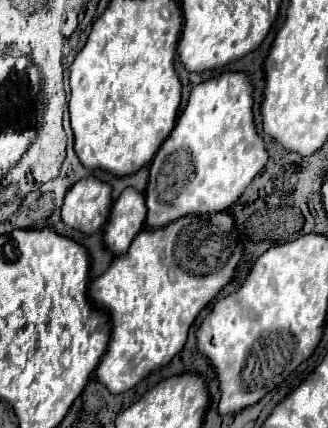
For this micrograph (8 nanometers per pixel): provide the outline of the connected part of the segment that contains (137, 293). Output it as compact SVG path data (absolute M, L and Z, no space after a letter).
M228 212L182 216L166 228L142 230L130 244L128 252L114 258L110 268L89 285L89 296L95 306L110 312L112 316L112 338L102 362L96 368L98 380L112 394L124 394L154 370L170 364L170 360L182 350L188 330L202 308L206 308L220 294L220 290L232 282L242 254L244 246L238 246L236 224Z

